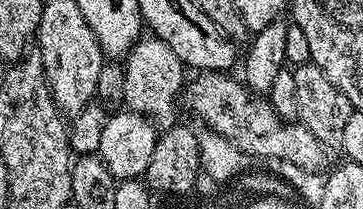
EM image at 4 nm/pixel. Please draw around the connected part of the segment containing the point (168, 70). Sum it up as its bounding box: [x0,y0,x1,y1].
[123,37,186,125]

